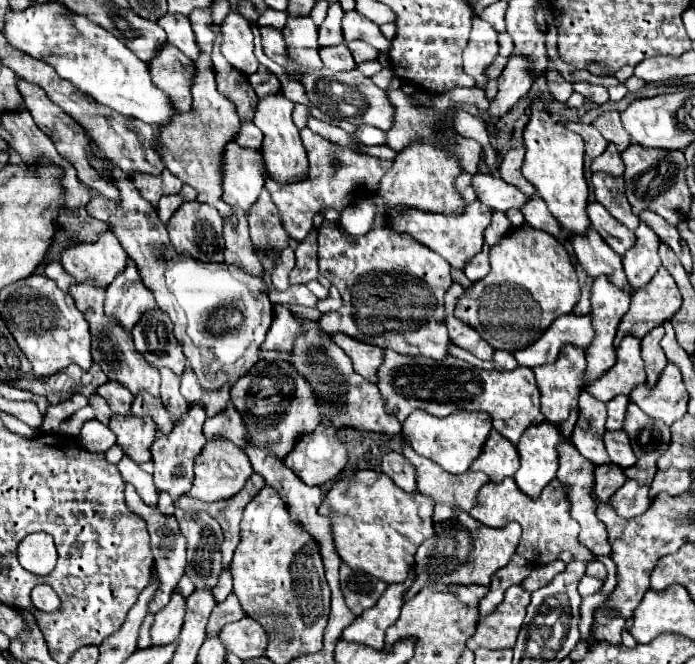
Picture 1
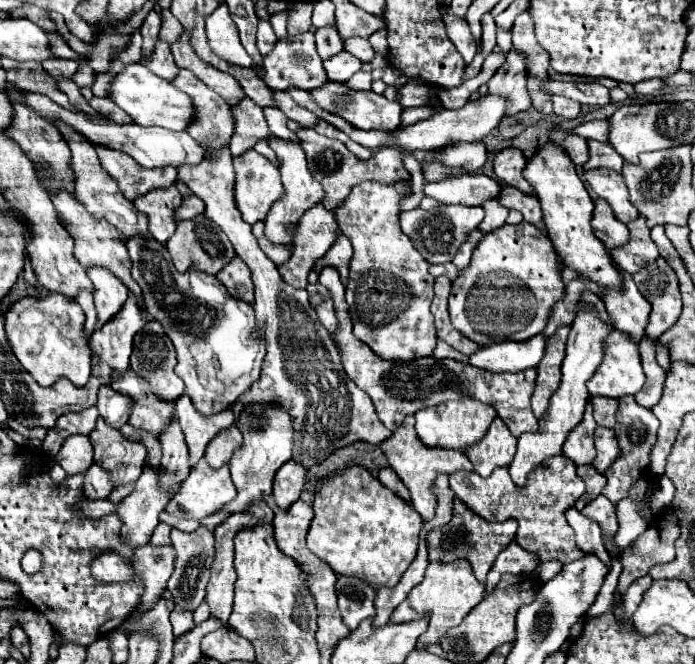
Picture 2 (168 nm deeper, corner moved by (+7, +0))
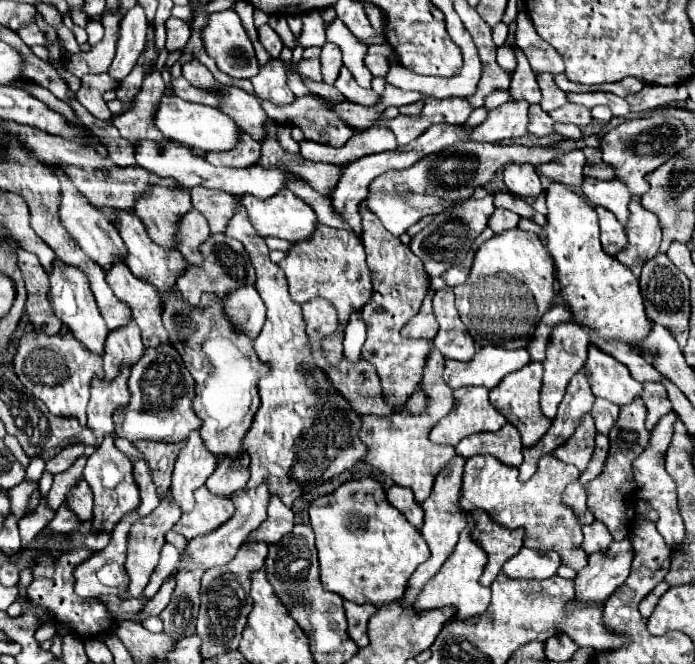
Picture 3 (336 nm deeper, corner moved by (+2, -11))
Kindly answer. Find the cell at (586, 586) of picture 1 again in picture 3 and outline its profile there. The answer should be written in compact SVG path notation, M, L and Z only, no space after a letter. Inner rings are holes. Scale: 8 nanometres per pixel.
M478 455L468 459L464 465L460 507L464 511L484 509L492 521L502 527L524 527L524 547L534 551L556 551L562 565L578 571L588 561L588 555L582 549L582 525L574 511L570 511L570 507L562 501L568 483L576 481L578 477L580 471L576 467L554 459L554 455L546 455L540 459L536 475L526 483L520 483L518 469L506 467L494 457Z

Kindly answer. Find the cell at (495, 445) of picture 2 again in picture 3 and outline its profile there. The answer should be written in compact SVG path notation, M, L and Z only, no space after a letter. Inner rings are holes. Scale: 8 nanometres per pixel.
M510 423L504 425L500 431L470 435L470 437L462 439L462 443L458 443L456 451L464 459L470 459L474 455L492 455L498 461L506 463L508 467L522 465L520 435L518 435L518 429Z

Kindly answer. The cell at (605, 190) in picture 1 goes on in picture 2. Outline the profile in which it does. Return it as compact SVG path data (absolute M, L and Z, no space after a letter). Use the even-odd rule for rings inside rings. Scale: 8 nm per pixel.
M595 168L585 172L585 180L591 186L591 190L607 200L615 212L615 218L623 224L629 224L639 216L637 208L629 202L629 190L623 182L623 176L609 170L609 168Z

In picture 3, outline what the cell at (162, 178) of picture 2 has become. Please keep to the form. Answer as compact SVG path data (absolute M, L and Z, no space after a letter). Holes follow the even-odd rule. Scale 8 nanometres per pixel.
M148 185L142 195L138 195L134 211L138 211L138 217L142 223L146 223L146 229L150 231L150 237L156 243L162 243L162 247L174 247L174 221L176 217L192 209L190 203L190 191L186 187L162 187L162 185Z

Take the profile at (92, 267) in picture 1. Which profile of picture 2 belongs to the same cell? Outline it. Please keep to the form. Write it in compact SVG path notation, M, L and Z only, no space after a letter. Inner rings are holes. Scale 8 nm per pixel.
M89 268L87 270L95 292L95 308L97 308L97 328L101 328L103 324L107 324L125 304L129 290L125 288L125 284L121 284L121 280L117 276L113 276L109 270L105 268Z

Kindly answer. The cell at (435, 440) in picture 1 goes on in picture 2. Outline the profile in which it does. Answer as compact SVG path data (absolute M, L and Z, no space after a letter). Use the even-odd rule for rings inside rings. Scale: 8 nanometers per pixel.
M455 400L451 404L439 404L433 408L421 408L415 412L415 430L425 446L441 446L441 448L457 448L463 452L465 446L479 442L493 418L497 416L495 408L489 408L489 404L481 404L477 400Z

